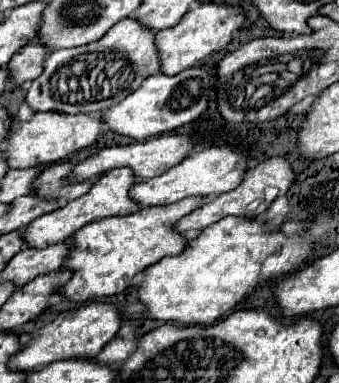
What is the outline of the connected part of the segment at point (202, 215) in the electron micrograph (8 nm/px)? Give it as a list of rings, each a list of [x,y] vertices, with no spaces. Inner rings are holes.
[[[269,158],[261,164],[257,164],[255,168],[249,168],[241,180],[241,184],[231,190],[231,192],[225,192],[221,196],[215,196],[211,200],[205,200],[199,208],[195,208],[193,212],[189,212],[187,216],[183,216],[175,226],[173,230],[179,232],[179,234],[185,234],[185,232],[191,232],[191,230],[203,230],[211,224],[215,224],[217,220],[225,218],[225,216],[241,216],[241,218],[257,218],[259,214],[263,214],[265,210],[271,205],[271,203],[278,197],[283,196],[289,186],[293,184],[293,170],[289,166],[289,162],[285,158]]]

